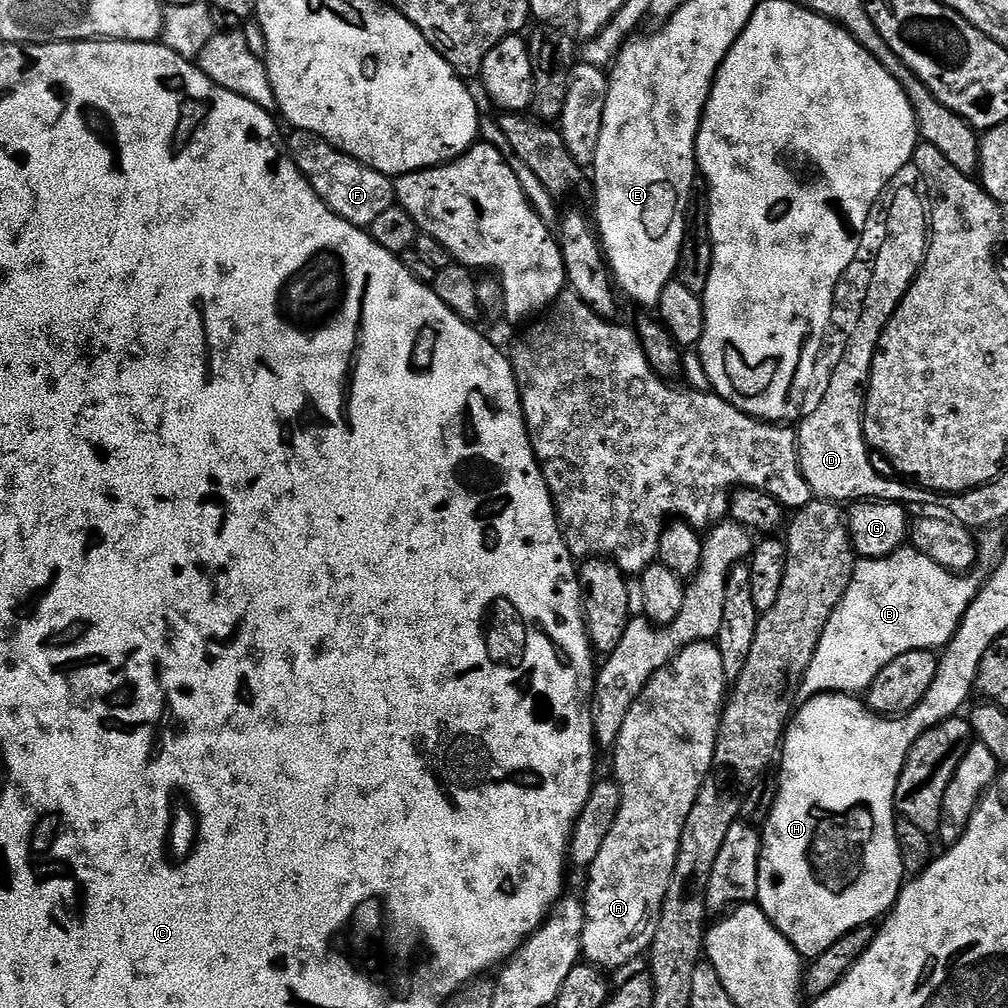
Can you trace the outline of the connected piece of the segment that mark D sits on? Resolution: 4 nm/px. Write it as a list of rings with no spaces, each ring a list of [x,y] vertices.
[[[899,189],[894,194],[893,203],[889,209],[888,239],[884,244],[883,252],[880,252],[879,267],[876,268],[875,283],[868,297],[867,312],[864,314],[864,324],[858,327],[860,332],[855,341],[850,343],[847,360],[840,364],[840,372],[832,381],[832,389],[828,392],[827,400],[816,412],[812,419],[804,425],[804,432],[798,436],[800,450],[800,469],[810,486],[813,497],[817,500],[831,500],[833,502],[875,502],[888,500],[888,480],[876,473],[872,465],[868,441],[864,439],[864,402],[868,390],[868,379],[872,373],[872,363],[876,353],[876,344],[884,333],[885,326],[890,322],[894,310],[902,302],[902,298],[910,290],[912,283],[916,281],[916,275],[924,266],[924,255],[928,252],[930,239],[930,212],[926,207],[926,200],[919,191],[910,192],[908,189]]]

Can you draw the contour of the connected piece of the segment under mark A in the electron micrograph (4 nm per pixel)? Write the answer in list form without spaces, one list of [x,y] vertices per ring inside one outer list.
[[[697,642],[682,649],[669,664],[652,675],[640,697],[630,706],[626,722],[614,745],[616,773],[622,806],[598,858],[586,869],[588,889],[582,893],[584,901],[584,929],[582,930],[583,959],[601,970],[620,968],[631,960],[645,955],[652,947],[658,926],[662,902],[674,874],[682,830],[690,810],[698,798],[700,788],[712,768],[716,749],[716,732],[720,729],[720,715],[724,713],[726,689],[730,681],[722,670],[722,654],[715,643]]]

